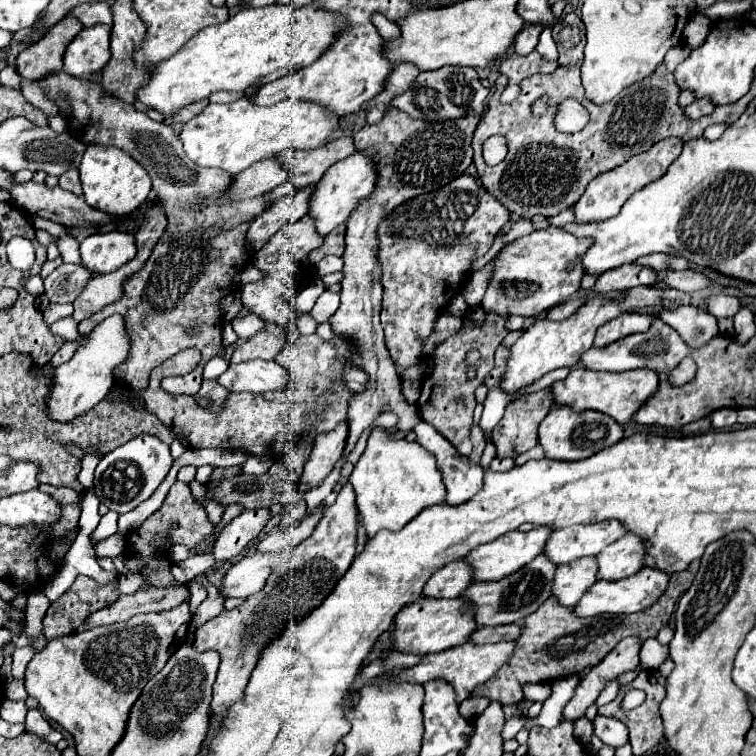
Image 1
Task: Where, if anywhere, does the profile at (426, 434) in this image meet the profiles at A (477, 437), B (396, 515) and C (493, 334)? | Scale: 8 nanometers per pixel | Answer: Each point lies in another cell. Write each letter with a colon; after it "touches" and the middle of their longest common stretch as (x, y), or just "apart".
A: touches (473, 460)
B: touches (436, 468)
C: touches (445, 438)

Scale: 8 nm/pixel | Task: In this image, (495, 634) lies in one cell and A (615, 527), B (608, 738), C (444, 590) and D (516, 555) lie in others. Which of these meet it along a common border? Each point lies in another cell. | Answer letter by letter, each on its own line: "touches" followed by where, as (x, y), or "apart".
A: apart
B: apart
C: apart
D: apart

